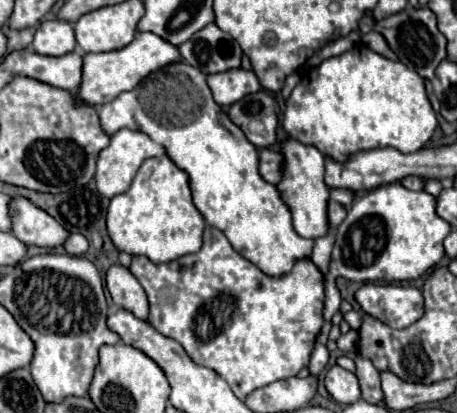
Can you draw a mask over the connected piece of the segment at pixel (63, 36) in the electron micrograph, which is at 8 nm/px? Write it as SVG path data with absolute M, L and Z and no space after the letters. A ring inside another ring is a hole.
M52 19L52 21L44 21L32 41L32 47L36 49L36 53L40 55L66 55L70 51L76 49L76 37L74 37L74 29L70 23L60 21L60 19Z

